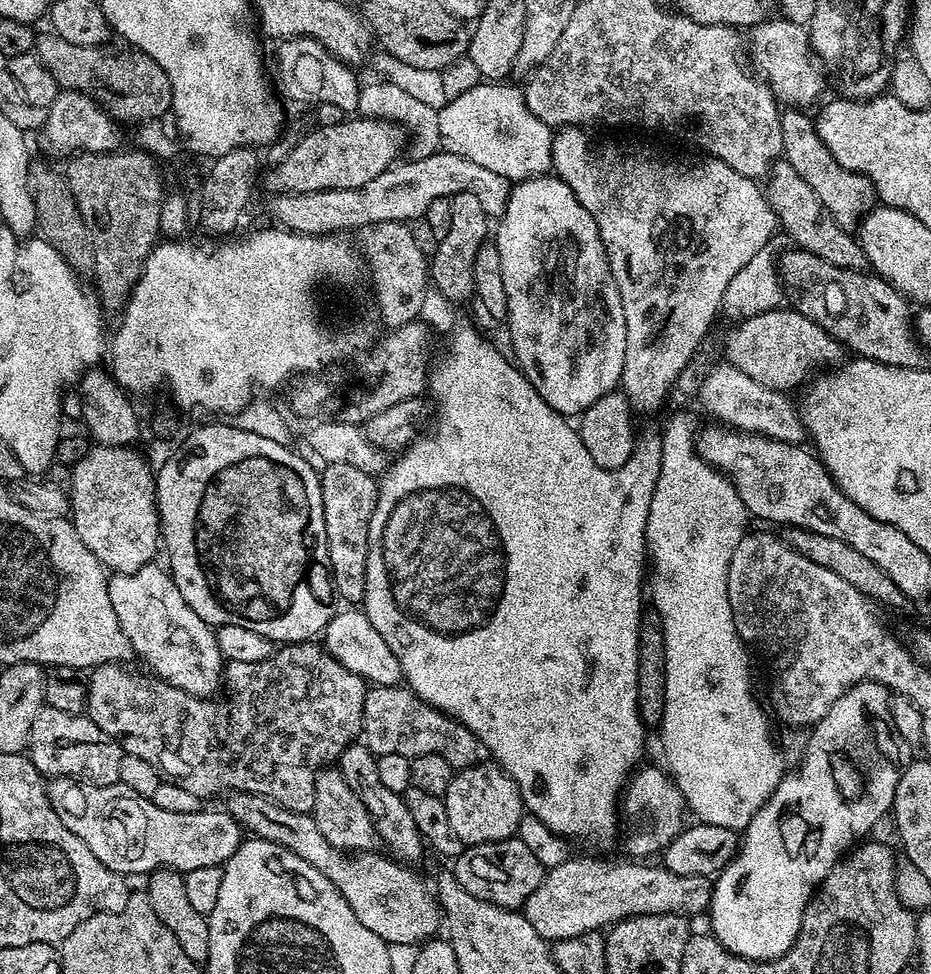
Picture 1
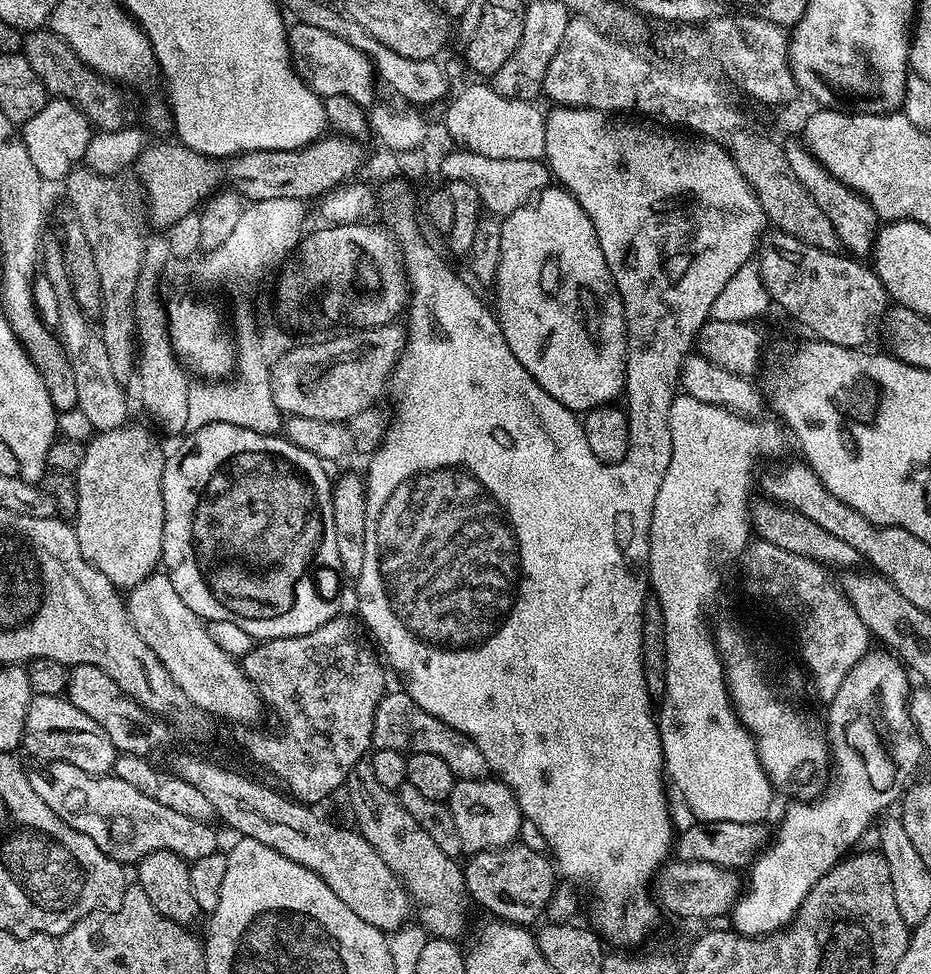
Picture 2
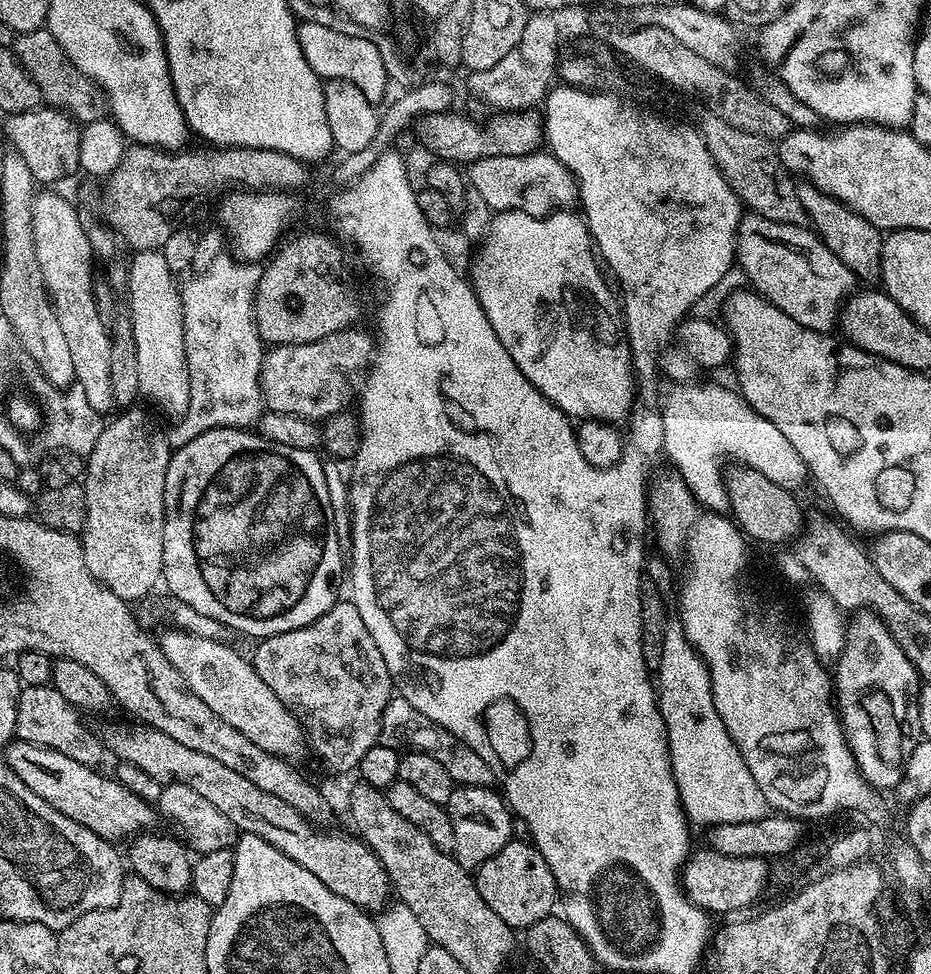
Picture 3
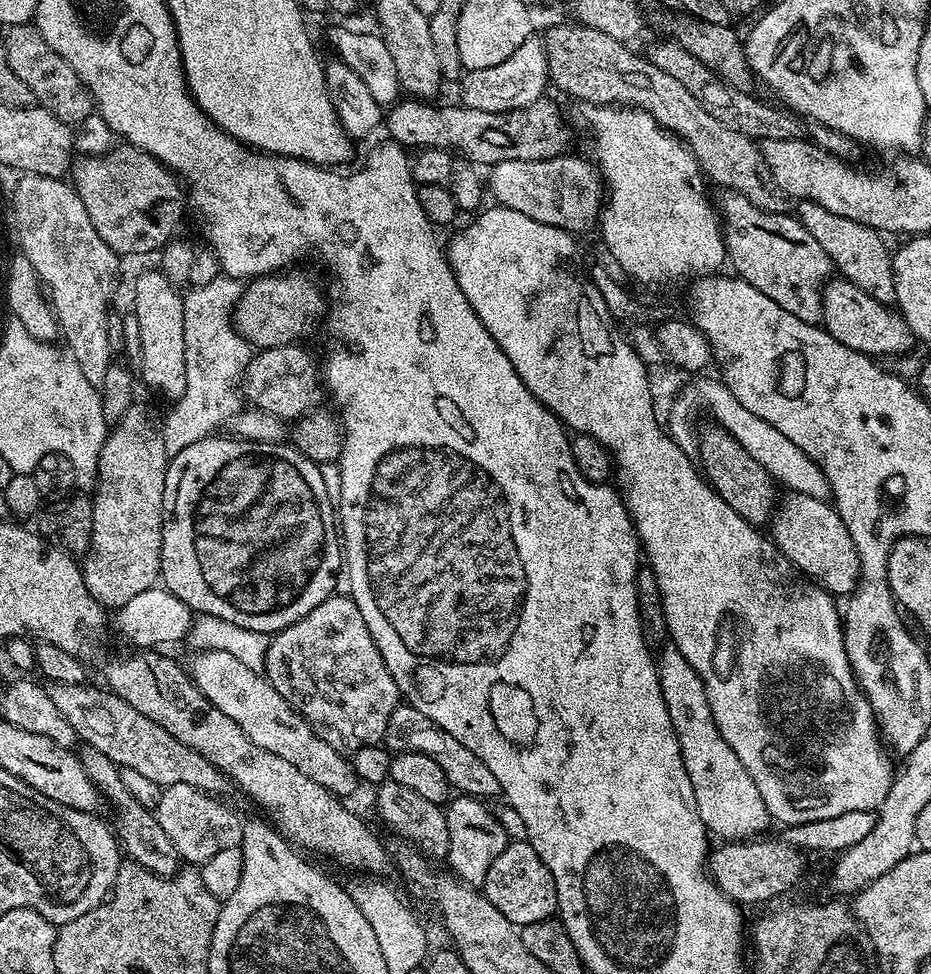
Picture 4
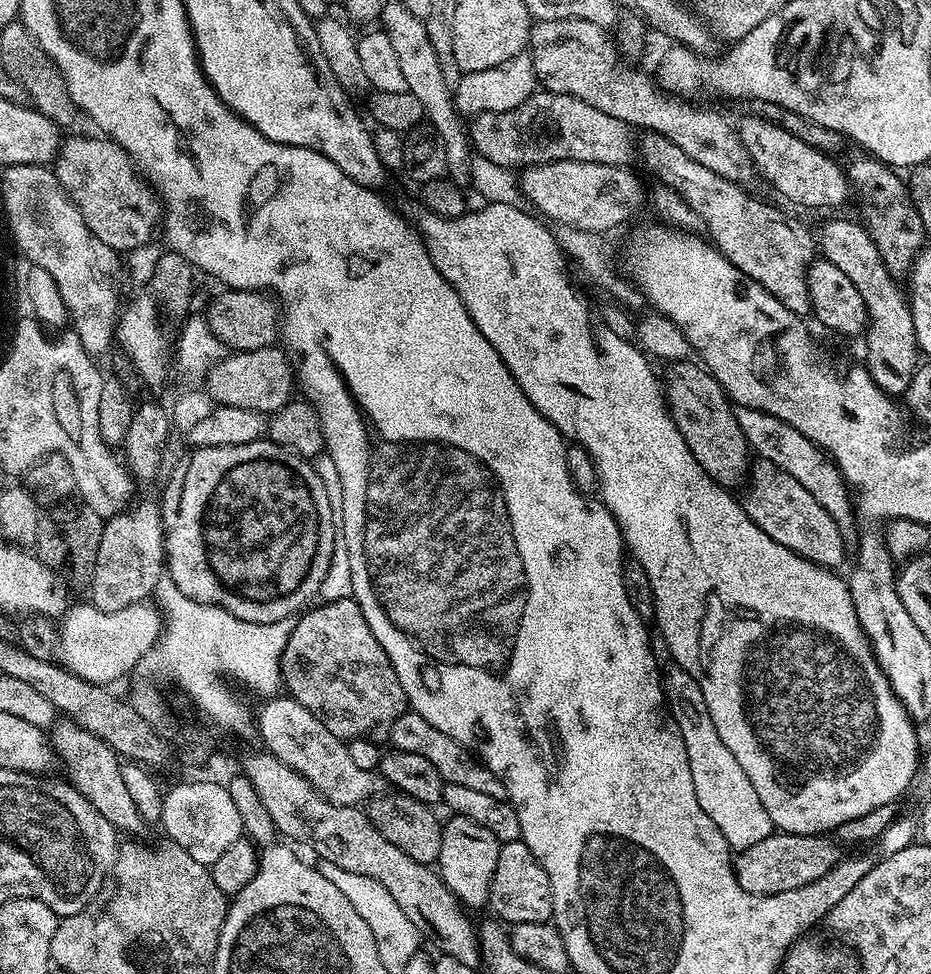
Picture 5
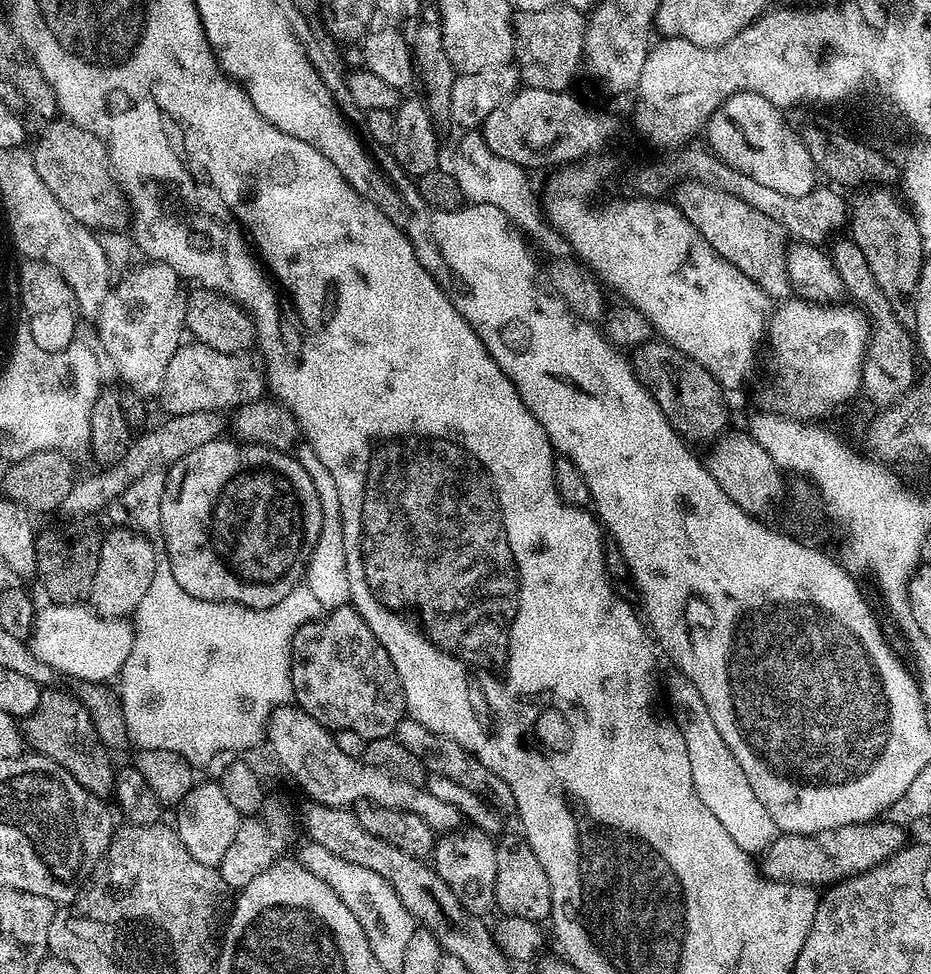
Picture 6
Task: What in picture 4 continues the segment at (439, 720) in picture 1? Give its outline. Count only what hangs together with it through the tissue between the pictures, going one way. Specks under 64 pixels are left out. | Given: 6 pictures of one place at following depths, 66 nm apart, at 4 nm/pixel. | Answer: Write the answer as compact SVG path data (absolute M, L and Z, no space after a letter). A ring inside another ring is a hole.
M407 702L401 703L394 710L394 714L390 714L390 722L386 722L386 734L382 744L393 754L417 752L434 758L434 762L438 762L438 766L442 766L449 785L457 793L477 798L501 795L498 778L494 778L490 766L486 766L486 762L482 762L482 758L478 758L478 754L474 754L474 750L466 750L466 746L462 746L462 742L458 742L458 738L454 738L454 734L446 734L446 730L442 730L434 722L430 722L430 718L426 718L426 714L422 714Z

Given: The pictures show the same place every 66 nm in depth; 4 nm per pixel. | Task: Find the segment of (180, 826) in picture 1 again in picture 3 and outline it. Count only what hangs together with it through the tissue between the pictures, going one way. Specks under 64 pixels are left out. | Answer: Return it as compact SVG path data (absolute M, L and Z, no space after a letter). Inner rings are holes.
M13 739L7 745L6 752L8 765L14 774L18 774L18 778L22 778L22 782L26 782L26 786L38 794L38 798L50 802L50 806L66 814L66 818L82 822L82 826L94 830L94 834L104 840L121 842L135 838L147 833L151 829L148 827L158 819L157 809L130 794L130 790L126 790L126 786L122 786L119 780L111 775L103 776L96 768L74 762L74 758L66 758L66 754L58 754L58 750Z

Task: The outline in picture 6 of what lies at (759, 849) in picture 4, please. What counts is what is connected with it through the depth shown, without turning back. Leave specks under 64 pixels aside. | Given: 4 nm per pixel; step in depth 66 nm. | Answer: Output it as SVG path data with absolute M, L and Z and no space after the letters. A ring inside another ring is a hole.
M869 822L842 826L809 836L780 834L762 853L762 871L765 876L780 884L801 884L807 888L824 890L870 872L880 864L887 864L905 847L904 832L905 829L899 824Z

